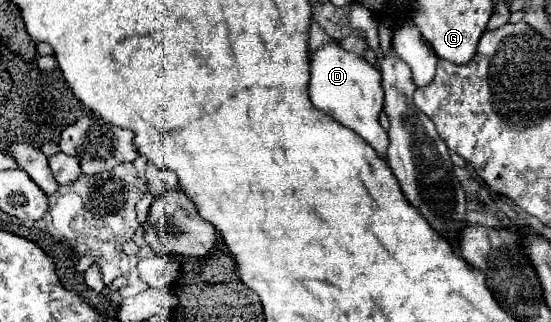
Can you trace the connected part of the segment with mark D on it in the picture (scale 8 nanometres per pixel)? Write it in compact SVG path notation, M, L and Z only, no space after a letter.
M337 40L323 44L319 50L309 56L311 80L309 80L309 98L313 106L325 114L329 114L339 124L357 132L379 156L387 152L387 132L379 124L379 114L383 108L383 88L381 74L369 64L365 58L355 52L347 52L341 48Z

